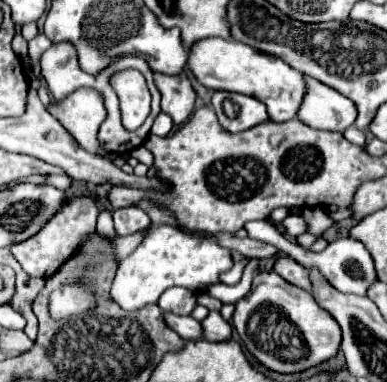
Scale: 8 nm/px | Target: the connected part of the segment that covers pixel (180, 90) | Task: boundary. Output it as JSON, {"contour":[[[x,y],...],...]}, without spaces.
{"contour":[[[154,73],[154,83],[162,93],[162,111],[168,113],[176,125],[184,123],[194,111],[196,93],[186,81],[186,77],[170,77]]]}

